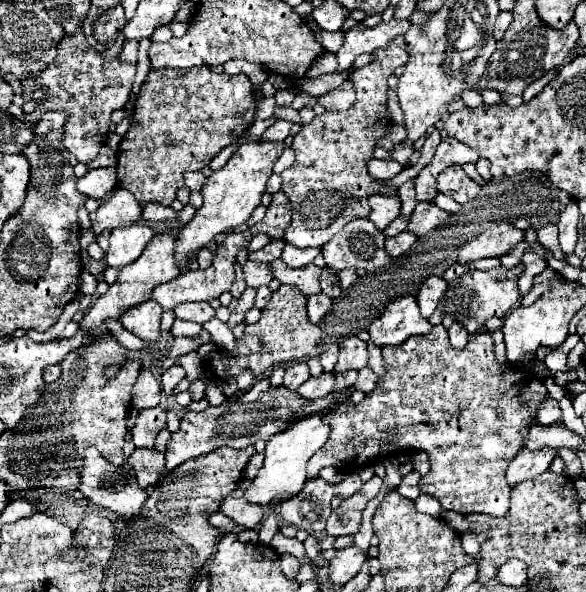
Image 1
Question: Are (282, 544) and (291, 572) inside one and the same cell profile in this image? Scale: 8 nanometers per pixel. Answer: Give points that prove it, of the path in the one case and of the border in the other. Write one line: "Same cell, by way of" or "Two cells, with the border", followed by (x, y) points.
Two cells, with the border (280, 555), (293, 554), (294, 556), (296, 556), (296, 558), (299, 558), (302, 561)

